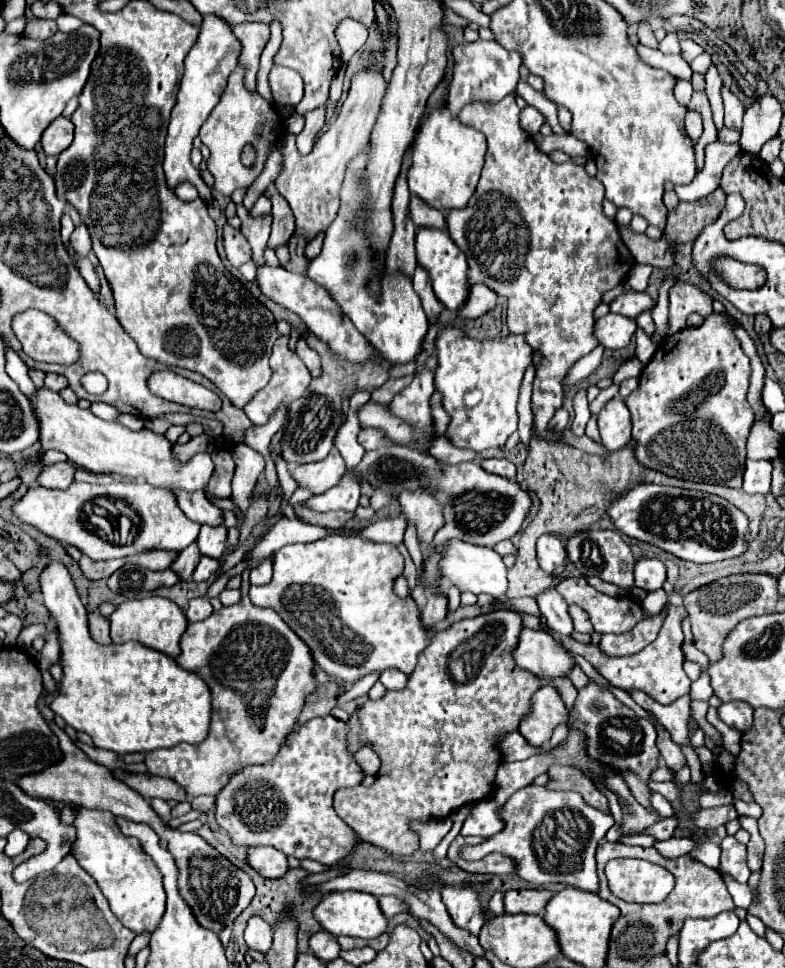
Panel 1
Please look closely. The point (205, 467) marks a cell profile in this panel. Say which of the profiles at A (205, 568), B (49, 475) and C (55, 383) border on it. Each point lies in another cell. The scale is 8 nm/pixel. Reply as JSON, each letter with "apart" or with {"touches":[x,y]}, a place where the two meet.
{"A":"apart","B":{"touches":[73,463]},"C":{"touches":[51,389]}}

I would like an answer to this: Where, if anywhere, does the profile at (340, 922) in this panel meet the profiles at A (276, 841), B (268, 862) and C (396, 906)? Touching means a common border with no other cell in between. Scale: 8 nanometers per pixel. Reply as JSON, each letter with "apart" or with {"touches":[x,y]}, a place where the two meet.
{"A":"apart","B":"apart","C":{"touches":[382,910]}}

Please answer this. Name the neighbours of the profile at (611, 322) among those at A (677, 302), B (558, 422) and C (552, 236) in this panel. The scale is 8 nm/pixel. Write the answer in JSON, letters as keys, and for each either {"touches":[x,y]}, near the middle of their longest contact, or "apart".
{"A":"apart","B":"apart","C":{"touches":[593,332]}}

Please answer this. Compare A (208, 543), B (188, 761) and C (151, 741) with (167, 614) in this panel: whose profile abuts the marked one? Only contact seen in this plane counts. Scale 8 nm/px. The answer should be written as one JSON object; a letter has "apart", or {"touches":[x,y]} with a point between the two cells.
{"A":"apart","B":{"touches":[180,640]},"C":{"touches":[145,646]}}

